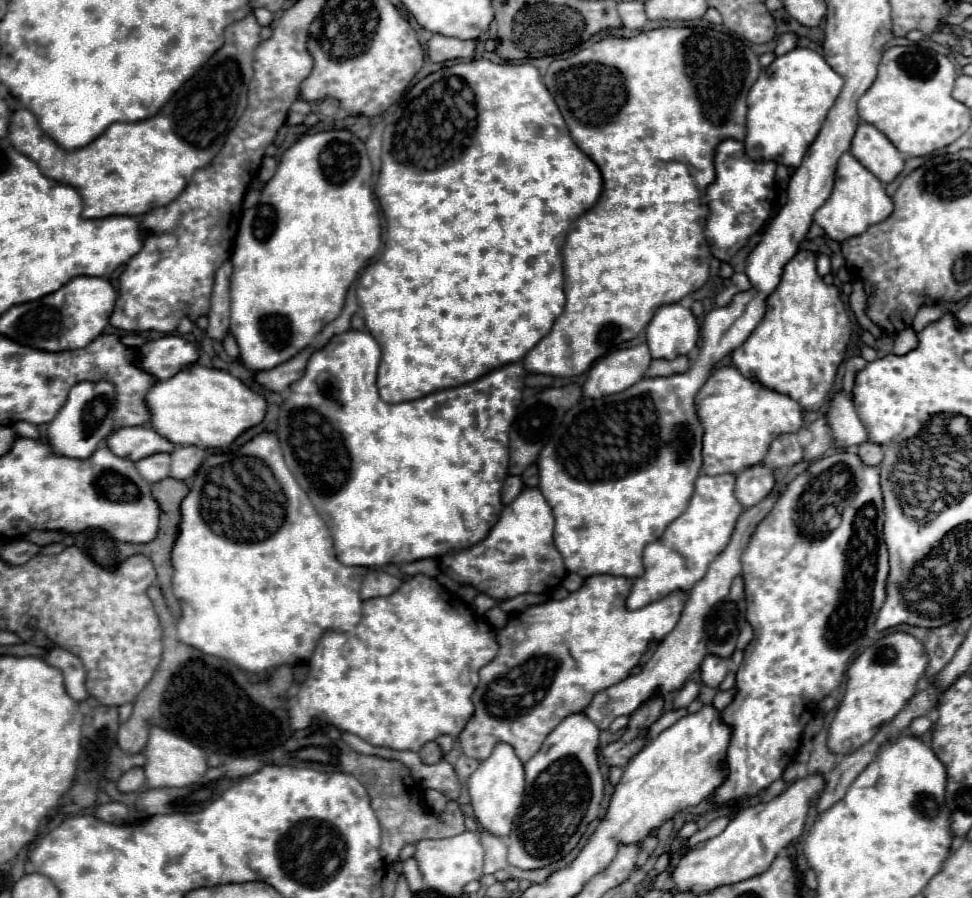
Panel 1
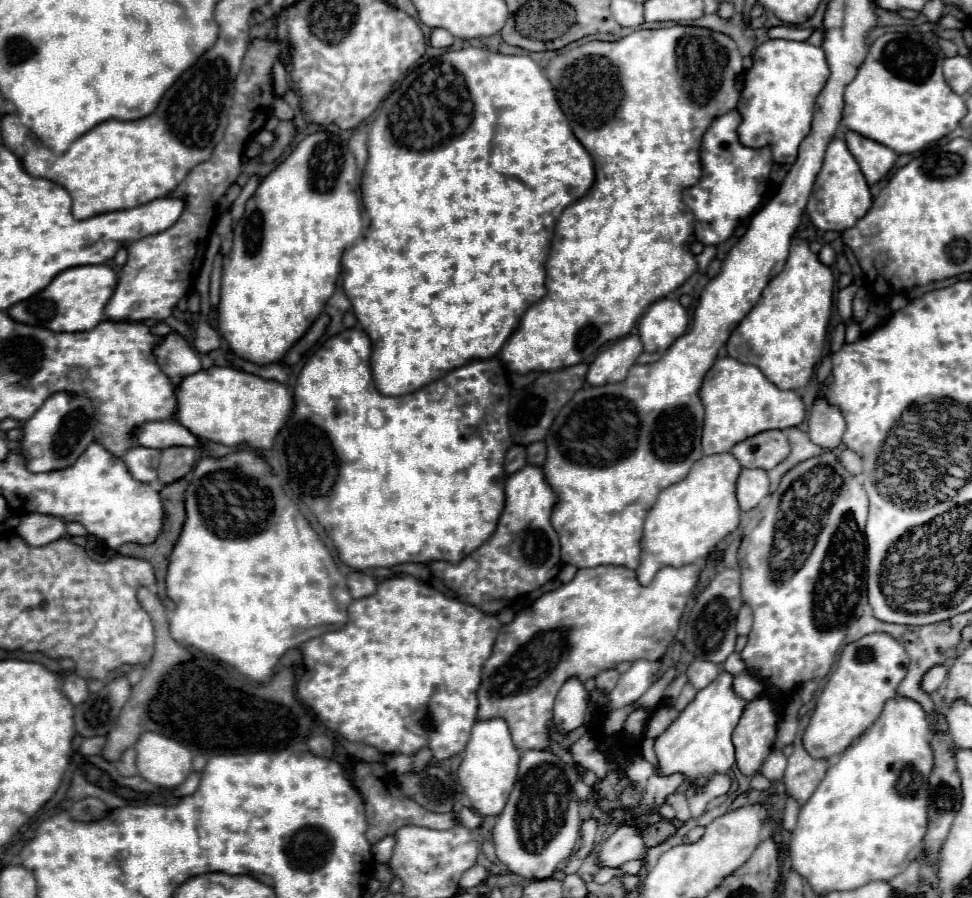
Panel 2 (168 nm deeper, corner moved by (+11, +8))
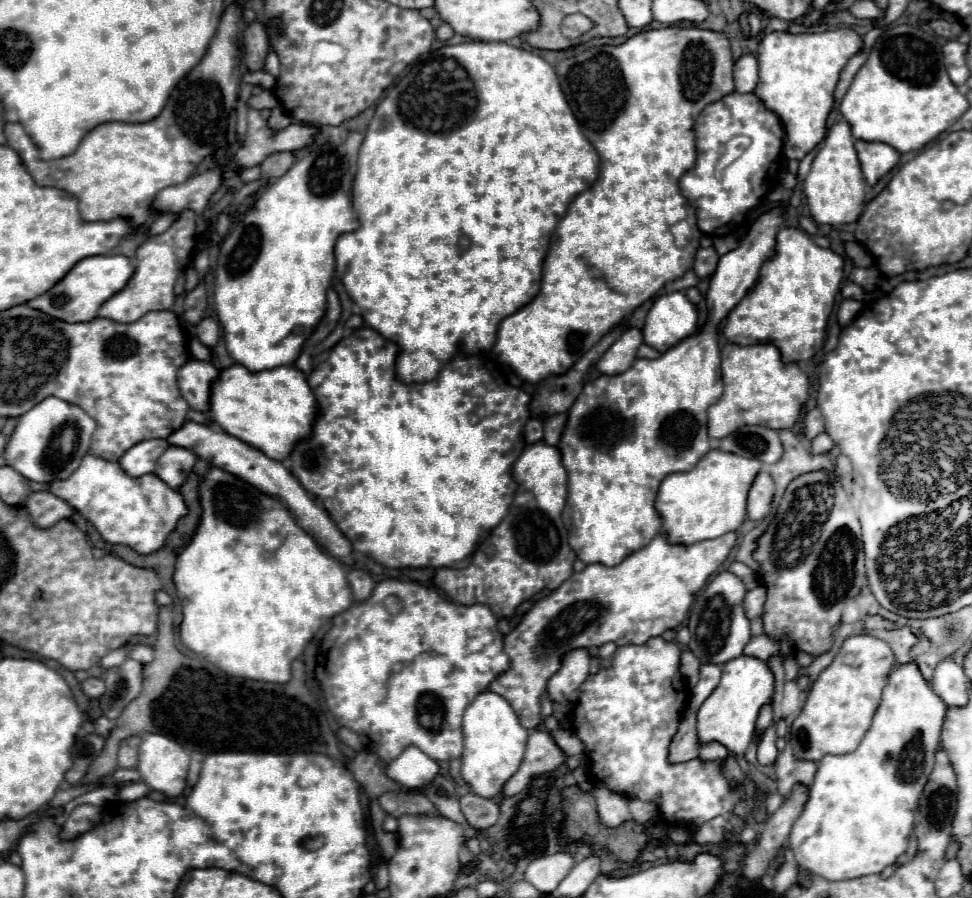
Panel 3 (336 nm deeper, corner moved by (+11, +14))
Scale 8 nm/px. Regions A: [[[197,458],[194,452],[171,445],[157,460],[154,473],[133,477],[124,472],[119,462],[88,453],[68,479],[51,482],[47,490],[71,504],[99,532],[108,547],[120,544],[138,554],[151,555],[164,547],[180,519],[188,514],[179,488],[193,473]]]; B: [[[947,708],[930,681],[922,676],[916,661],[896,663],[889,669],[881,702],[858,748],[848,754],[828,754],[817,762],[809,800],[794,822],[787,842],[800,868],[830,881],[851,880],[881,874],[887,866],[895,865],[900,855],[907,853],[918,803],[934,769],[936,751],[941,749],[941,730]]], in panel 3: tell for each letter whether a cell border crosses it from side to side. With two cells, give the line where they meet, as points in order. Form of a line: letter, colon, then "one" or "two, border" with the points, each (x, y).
A: two, border (154, 473), (166, 483), (178, 489)
B: one

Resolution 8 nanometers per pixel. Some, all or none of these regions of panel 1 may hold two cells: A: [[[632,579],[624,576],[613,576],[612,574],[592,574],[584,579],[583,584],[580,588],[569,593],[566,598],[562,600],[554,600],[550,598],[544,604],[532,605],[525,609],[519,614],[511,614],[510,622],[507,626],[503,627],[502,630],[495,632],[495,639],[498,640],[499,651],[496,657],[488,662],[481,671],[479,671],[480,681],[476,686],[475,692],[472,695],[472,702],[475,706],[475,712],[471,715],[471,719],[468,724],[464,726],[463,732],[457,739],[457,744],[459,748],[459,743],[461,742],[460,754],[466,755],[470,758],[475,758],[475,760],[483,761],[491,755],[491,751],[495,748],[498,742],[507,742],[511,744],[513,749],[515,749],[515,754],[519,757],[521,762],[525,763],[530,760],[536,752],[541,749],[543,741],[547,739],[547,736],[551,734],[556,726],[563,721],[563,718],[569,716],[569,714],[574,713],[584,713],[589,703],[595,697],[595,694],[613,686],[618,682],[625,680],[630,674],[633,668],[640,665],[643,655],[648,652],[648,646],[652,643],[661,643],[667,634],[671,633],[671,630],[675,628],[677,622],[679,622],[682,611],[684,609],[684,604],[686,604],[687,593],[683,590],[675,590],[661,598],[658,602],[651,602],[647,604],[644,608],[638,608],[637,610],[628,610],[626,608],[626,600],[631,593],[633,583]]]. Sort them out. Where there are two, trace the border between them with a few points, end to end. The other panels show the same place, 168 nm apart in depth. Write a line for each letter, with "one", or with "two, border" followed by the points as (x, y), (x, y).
A: one

